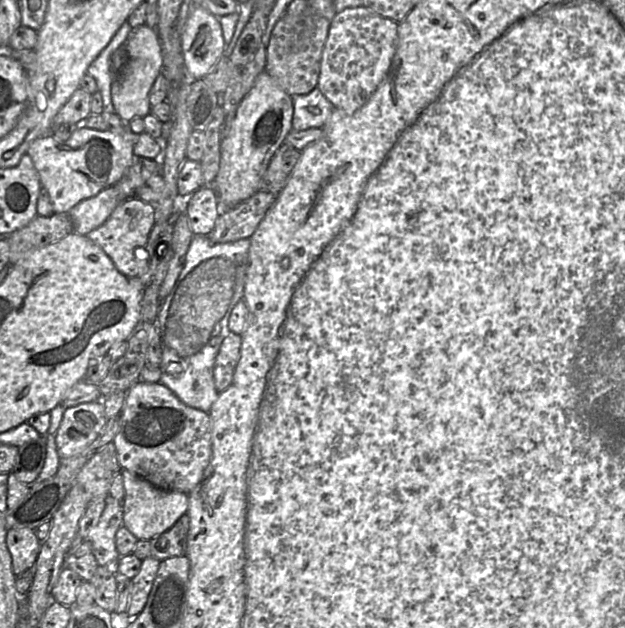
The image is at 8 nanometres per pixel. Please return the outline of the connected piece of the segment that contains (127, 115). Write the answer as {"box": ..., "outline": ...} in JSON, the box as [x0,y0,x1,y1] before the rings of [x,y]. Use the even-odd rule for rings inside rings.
{"box":[111,24,163,122],"outline":[[[145,24],[132,28],[124,44],[127,59],[123,67],[113,75],[111,97],[115,113],[124,122],[144,118],[151,113],[149,93],[157,76],[162,71],[163,53],[156,29]]]}

